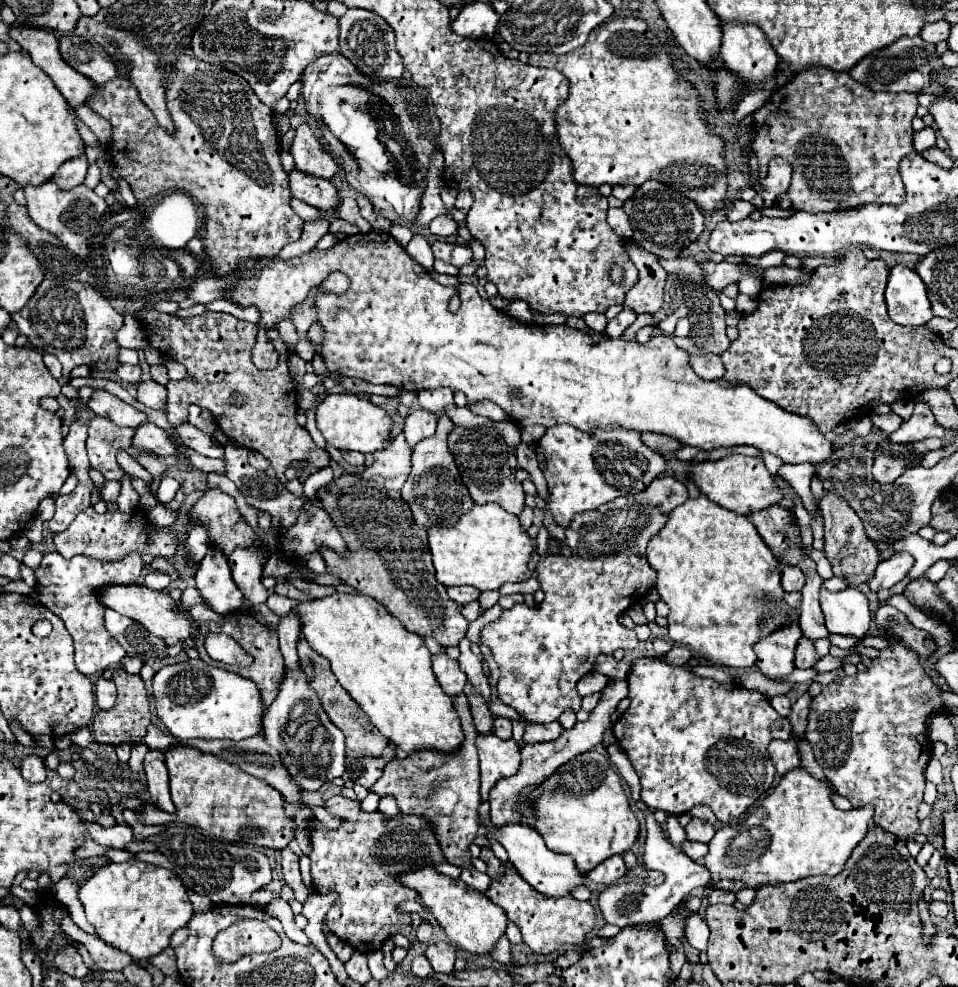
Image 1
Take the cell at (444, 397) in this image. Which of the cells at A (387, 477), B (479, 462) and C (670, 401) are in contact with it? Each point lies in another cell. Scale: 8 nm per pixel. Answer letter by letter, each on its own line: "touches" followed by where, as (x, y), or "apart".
A: apart
B: apart
C: touches (437, 388)

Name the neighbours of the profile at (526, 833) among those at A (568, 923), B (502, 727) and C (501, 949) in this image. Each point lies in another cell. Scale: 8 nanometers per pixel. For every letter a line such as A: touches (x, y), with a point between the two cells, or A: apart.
A: touches (532, 886)
B: apart
C: apart

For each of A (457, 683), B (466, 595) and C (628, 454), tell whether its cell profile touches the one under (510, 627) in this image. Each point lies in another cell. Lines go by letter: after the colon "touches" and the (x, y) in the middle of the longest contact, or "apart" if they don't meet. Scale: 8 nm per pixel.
A: apart
B: apart
C: touches (610, 501)

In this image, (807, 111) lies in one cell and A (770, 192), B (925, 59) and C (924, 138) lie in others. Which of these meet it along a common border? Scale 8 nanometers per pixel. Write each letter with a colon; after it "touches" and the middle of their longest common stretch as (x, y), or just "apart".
A: touches (788, 163)
B: touches (878, 91)
C: touches (912, 141)

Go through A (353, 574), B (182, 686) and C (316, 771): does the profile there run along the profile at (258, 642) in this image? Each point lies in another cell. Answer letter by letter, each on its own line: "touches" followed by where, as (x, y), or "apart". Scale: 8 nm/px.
A: apart
B: touches (254, 683)
C: touches (278, 689)

